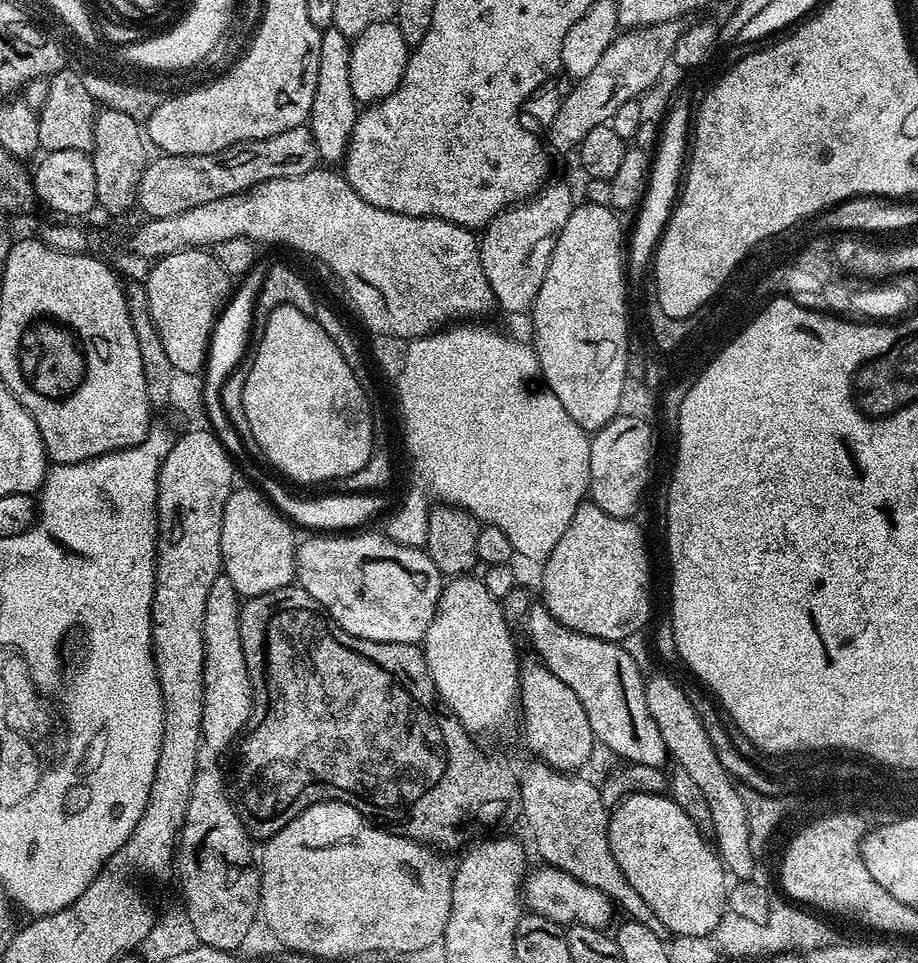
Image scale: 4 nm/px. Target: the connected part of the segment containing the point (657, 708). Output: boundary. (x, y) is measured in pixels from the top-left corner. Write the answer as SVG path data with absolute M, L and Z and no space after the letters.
M656 676L645 683L646 706L650 706L650 718L658 722L662 730L662 740L666 742L669 757L690 774L710 806L710 818L713 819L711 835L716 835L714 847L729 873L733 872L736 880L753 879L752 871L756 868L758 856L751 850L750 825L747 822L744 792L736 780L727 772L718 760L714 746L704 729L701 713L697 711L693 697L688 697L668 676Z

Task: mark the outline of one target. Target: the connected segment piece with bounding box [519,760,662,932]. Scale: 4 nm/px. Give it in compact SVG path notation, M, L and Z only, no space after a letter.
M534 760L531 763L524 774L519 777L521 815L523 819L526 818L534 844L543 859L541 861L549 867L560 868L571 874L584 885L601 890L613 900L619 911L621 908L625 912L623 915L627 919L647 926L649 930L657 932L662 929L662 922L659 920L658 914L654 914L654 910L650 910L649 904L642 899L638 890L630 885L610 850L608 820L610 812L602 802L599 787L594 782L592 784L590 781L580 778L578 774L559 772L543 761Z

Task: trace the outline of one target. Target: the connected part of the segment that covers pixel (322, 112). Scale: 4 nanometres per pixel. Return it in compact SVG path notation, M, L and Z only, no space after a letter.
M325 28L320 34L318 50L318 86L314 86L314 106L310 110L306 127L314 134L316 154L321 161L343 161L358 115L354 90L350 87L350 54L352 40L337 28Z

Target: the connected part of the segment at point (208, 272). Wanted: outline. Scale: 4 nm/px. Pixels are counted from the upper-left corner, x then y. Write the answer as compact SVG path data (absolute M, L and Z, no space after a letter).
M187 248L181 252L169 252L161 256L151 265L148 280L143 281L144 289L150 302L150 314L154 318L154 326L158 330L158 338L162 338L162 346L166 350L166 358L176 367L177 373L192 376L203 373L208 360L208 344L211 342L212 328L217 316L230 296L230 277L222 266L212 257L211 251L202 248Z

